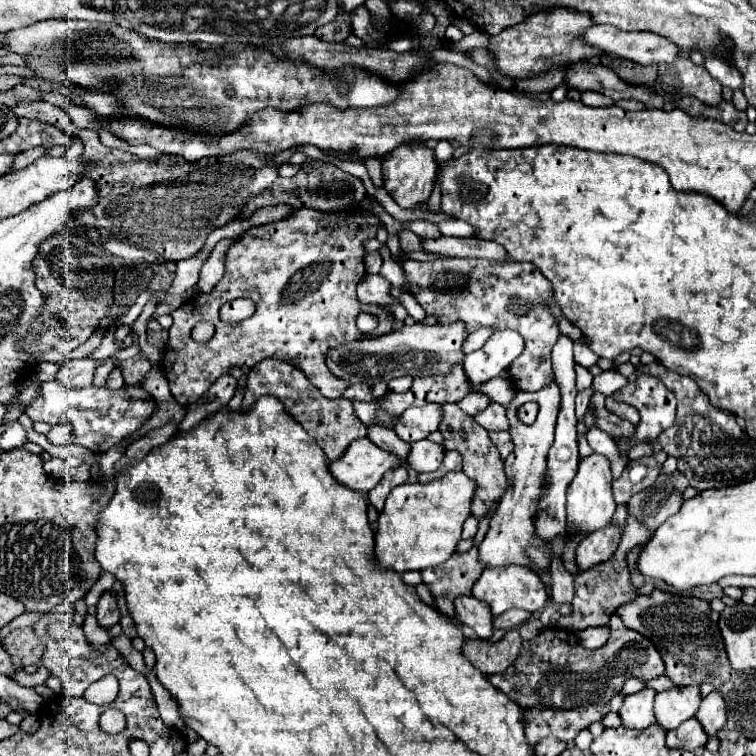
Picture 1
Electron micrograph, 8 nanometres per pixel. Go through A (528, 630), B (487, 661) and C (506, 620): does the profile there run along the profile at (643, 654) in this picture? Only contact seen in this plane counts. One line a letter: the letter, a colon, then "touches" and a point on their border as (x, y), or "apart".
A: touches (534, 637)
B: touches (509, 665)
C: apart

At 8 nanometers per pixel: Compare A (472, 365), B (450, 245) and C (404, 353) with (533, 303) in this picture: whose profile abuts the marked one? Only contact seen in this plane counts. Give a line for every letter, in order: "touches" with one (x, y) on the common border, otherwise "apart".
A: touches (523, 342)
B: touches (476, 257)
C: touches (454, 322)

